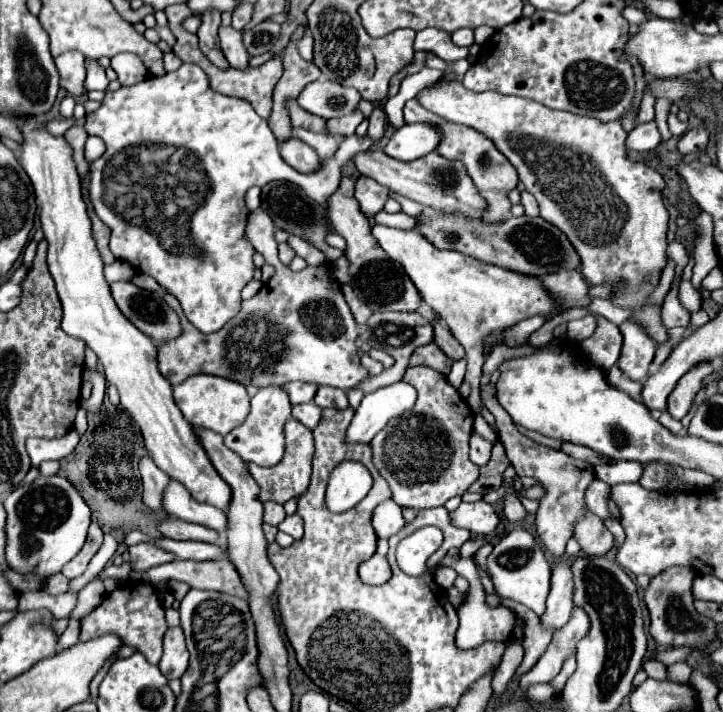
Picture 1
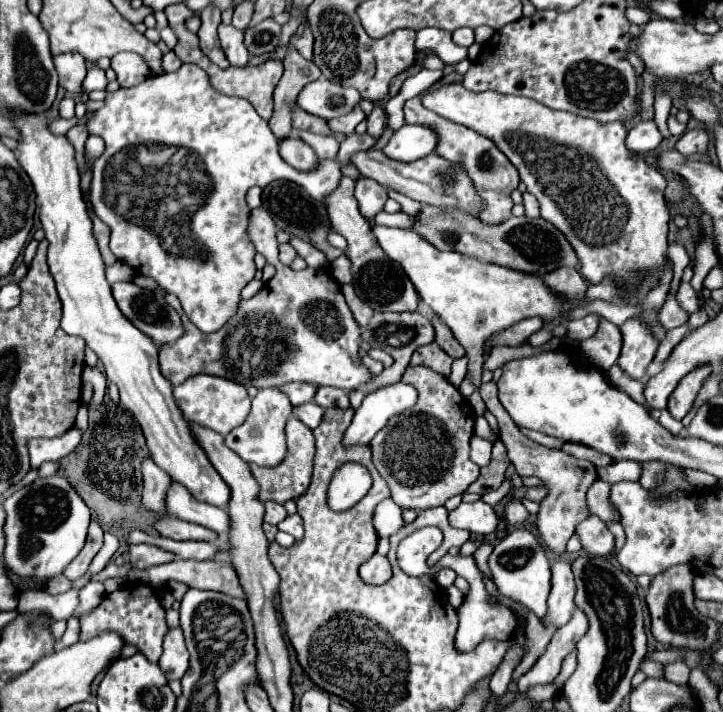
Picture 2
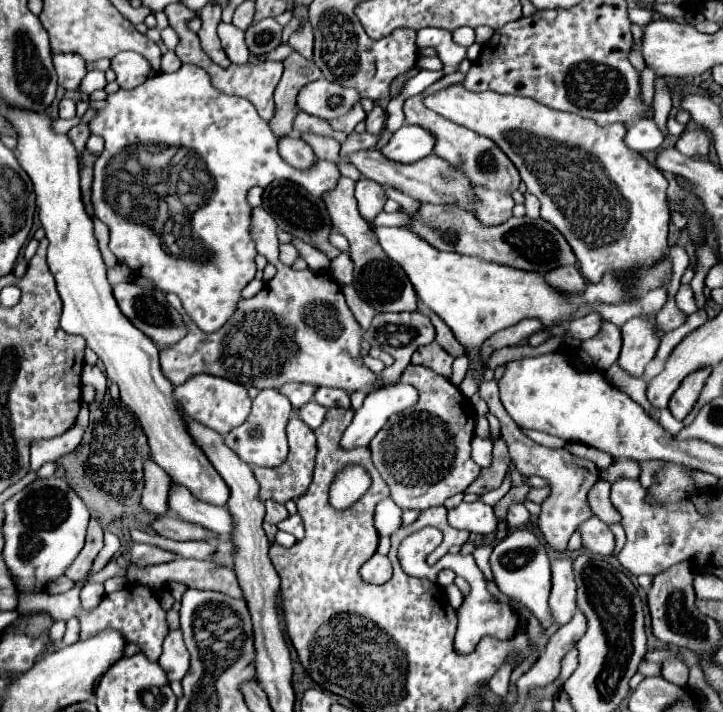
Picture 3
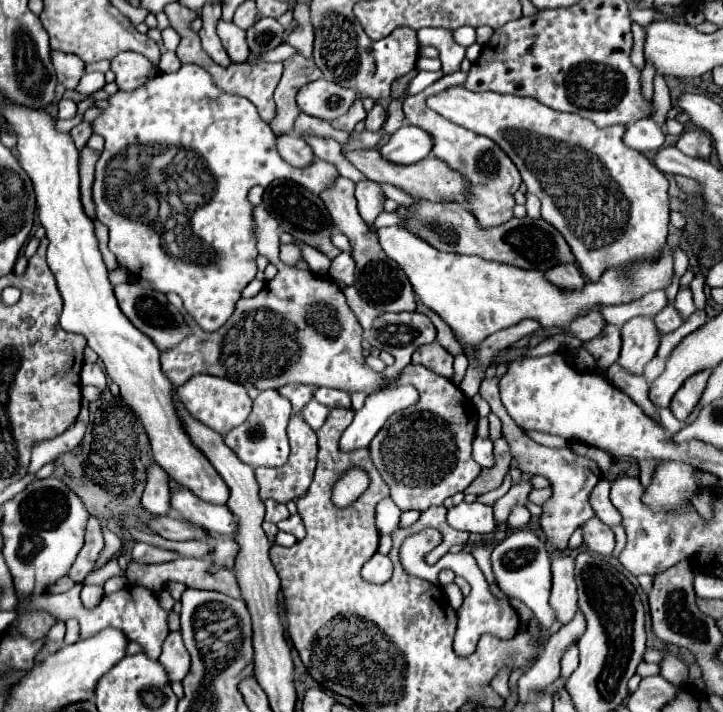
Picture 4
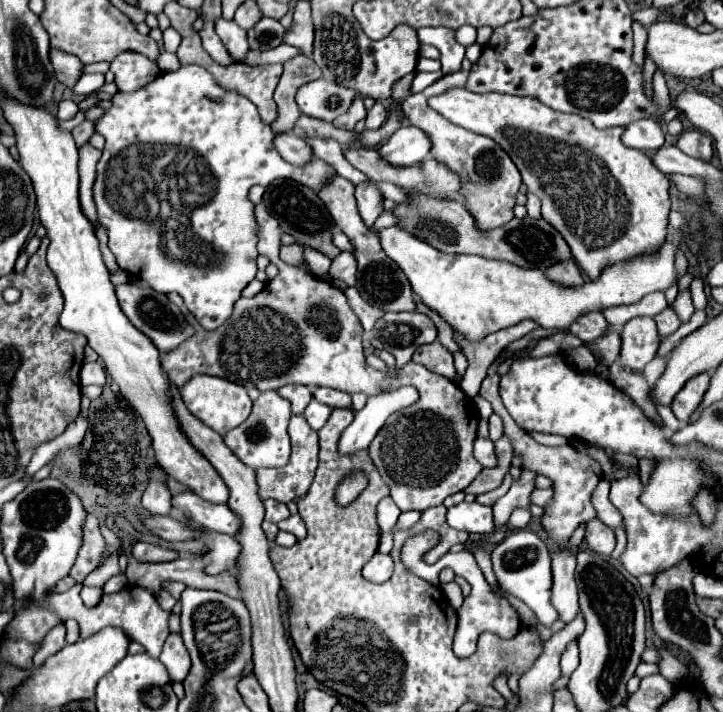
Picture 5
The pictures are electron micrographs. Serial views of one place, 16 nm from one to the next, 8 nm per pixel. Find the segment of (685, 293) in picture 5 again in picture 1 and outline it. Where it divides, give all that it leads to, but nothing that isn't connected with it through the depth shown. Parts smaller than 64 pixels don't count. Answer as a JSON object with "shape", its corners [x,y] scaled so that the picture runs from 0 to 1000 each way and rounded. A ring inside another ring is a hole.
{"shape":[[[943,393],[941,396],[941,424],[949,435],[954,438],[965,438],[971,433],[971,416],[968,410],[957,402],[954,393]]]}

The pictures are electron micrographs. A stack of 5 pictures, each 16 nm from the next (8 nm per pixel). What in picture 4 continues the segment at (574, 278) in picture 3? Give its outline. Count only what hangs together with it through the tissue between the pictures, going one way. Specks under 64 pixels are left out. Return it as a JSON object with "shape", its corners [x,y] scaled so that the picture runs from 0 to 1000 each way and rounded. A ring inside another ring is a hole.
{"shape":[[[794,371],[761,376],[752,388],[761,393],[761,399],[780,404],[780,407],[805,407],[808,399],[811,399],[811,393],[805,390],[802,379]]]}

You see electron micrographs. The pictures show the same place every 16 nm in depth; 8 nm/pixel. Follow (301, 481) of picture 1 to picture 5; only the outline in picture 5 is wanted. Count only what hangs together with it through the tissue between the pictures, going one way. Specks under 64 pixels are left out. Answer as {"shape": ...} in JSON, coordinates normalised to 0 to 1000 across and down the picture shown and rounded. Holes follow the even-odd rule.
{"shape":[[[404,584],[401,587],[401,598],[398,598],[398,610],[401,610],[401,624],[404,624],[404,638],[401,646],[393,657],[357,657],[354,660],[354,677],[360,683],[360,699],[376,699],[385,705],[401,705],[401,702],[412,702],[418,699],[432,674],[434,674],[434,660],[440,654],[440,612],[437,607],[420,596],[418,584]]]}

